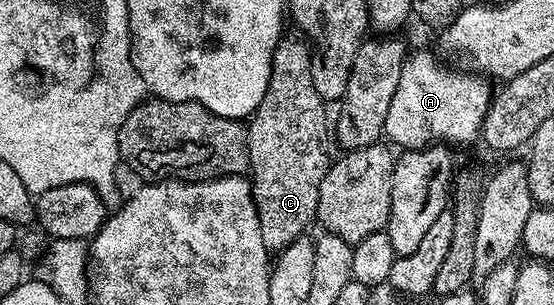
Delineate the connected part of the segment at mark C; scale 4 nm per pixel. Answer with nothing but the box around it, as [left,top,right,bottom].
[248,36,331,255]

